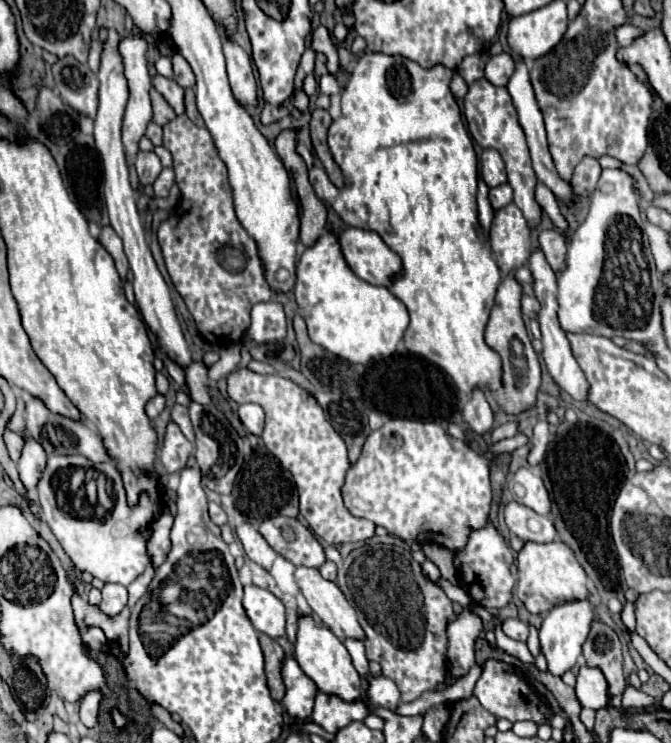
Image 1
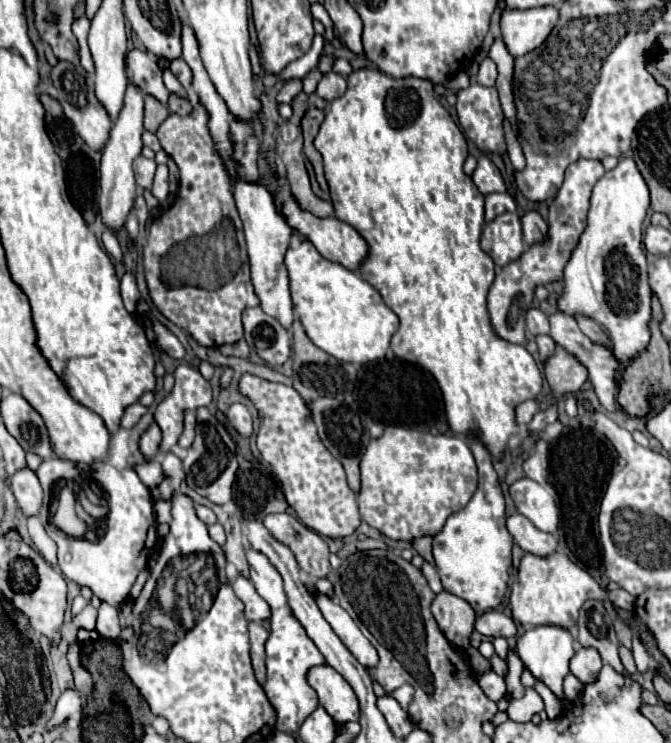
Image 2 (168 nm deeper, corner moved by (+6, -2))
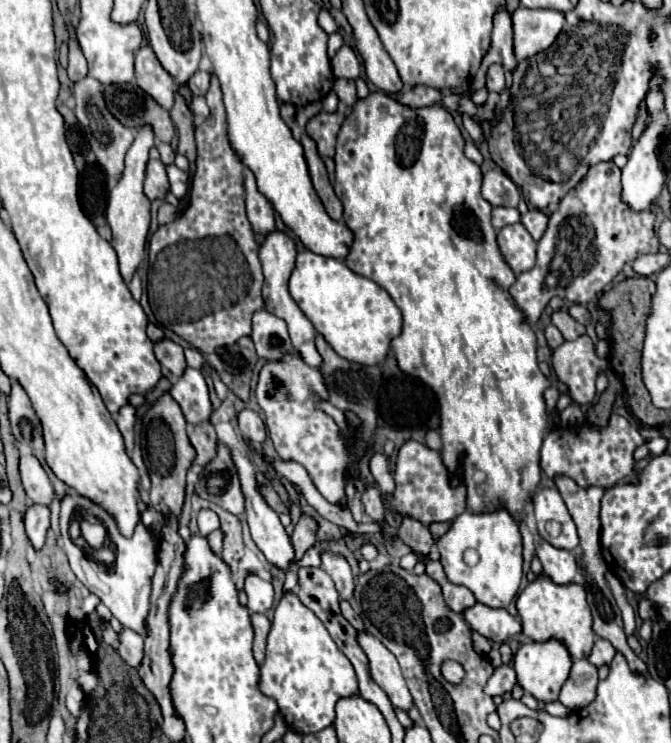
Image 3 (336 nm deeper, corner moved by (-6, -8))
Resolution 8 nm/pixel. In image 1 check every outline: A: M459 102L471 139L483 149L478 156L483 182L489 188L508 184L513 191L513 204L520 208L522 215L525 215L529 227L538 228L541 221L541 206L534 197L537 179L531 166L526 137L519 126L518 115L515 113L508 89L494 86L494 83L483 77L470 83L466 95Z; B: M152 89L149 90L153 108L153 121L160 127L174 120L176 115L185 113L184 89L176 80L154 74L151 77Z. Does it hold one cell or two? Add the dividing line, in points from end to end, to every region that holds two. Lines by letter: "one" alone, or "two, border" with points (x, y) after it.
A: two, border (483, 149), (493, 148), (501, 156), (507, 183)
B: two, border (153, 86), (165, 100), (176, 114)

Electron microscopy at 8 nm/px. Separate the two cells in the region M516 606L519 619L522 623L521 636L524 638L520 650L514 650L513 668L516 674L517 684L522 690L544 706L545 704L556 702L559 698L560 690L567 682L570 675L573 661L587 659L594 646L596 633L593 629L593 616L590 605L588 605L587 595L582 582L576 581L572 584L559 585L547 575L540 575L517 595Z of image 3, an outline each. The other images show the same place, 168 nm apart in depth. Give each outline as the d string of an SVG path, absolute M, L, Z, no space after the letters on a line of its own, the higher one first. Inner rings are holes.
M540 575L517 595L516 606L522 623L521 636L524 640L547 642L554 639L563 642L572 661L587 659L594 646L596 633L593 629L593 616L582 582L559 585L547 575Z
M554 639L547 642L529 640L522 640L522 642L524 644L520 646L520 650L517 648L514 650L512 663L518 686L521 686L528 695L534 696L541 706L558 701L560 690L567 682L573 664L572 657L564 643Z

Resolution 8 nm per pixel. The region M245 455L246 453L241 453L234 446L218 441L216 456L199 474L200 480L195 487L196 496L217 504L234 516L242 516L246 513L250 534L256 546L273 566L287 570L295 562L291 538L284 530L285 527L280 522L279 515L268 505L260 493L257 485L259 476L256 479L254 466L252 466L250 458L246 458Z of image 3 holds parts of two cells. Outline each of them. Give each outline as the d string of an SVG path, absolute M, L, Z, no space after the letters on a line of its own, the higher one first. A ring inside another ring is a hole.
M218 441L217 453L209 462L197 482L196 496L217 504L234 516L245 514L245 499L237 470L232 463L227 445Z
M227 445L228 451L232 457L232 463L237 470L239 476L242 495L245 499L245 513L248 522L250 534L253 538L254 543L267 560L275 567L279 569L287 570L289 566L295 562L294 550L292 547L291 538L288 536L285 527L282 522L280 522L279 515L268 505L264 496L260 493L259 486L259 476L256 479L254 476L254 466L250 462L250 458L246 458L246 453L240 452L234 446Z

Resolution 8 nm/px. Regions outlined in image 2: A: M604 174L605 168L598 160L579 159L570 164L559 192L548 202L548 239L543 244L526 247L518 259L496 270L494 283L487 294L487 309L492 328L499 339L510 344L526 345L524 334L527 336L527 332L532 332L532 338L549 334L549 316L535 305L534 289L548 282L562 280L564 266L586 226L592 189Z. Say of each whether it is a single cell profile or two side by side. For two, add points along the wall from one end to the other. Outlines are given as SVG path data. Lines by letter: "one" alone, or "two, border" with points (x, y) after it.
A: two, border (535, 305), (524, 314), (526, 332)

